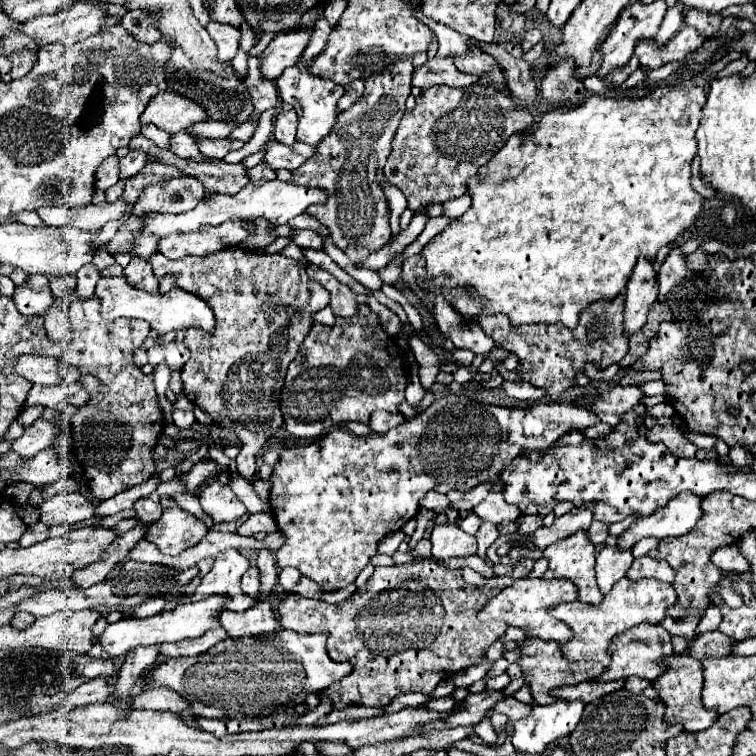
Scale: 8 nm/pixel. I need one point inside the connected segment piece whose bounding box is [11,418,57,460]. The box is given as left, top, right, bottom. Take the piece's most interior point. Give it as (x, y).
(37, 437)

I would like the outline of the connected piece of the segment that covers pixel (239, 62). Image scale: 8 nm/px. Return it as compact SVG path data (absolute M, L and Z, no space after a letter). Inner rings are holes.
M241 50L237 52L235 58L231 61L234 69L241 78L244 78L247 74L247 61L247 53Z

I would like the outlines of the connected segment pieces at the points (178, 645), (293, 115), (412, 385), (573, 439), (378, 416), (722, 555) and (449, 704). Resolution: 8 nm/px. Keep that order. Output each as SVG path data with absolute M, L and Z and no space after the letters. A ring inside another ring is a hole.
M215 628L209 630L207 634L199 636L199 638L185 638L183 642L173 642L173 644L163 644L161 652L169 658L179 658L179 656L197 656L207 652L209 648L213 648L217 642L227 640L229 634L223 628Z
M287 110L287 112L279 112L275 118L275 140L283 142L285 146L293 146L295 144L295 134L297 134L297 112L295 110Z
M411 376L409 378L409 384L407 384L407 392L405 392L405 398L411 406L419 406L419 402L423 400L425 396L425 390L421 388L421 382L419 382L419 376Z
M567 432L567 436L563 436L557 444L553 444L553 446L567 446L567 444L571 444L571 446L581 446L585 442L585 434L583 432Z
M375 412L371 416L369 426L371 426L373 432L383 434L383 432L391 430L393 426L399 426L399 422L405 422L405 416L401 412L395 412L395 414L391 414L391 412Z
M737 544L723 546L723 548L715 550L711 554L711 562L715 566L719 566L723 572L747 572L749 570L749 562L741 554L741 548Z
M451 696L447 698L437 698L437 700L431 700L429 704L425 704L425 708L431 708L431 710L451 710L455 706L455 700Z

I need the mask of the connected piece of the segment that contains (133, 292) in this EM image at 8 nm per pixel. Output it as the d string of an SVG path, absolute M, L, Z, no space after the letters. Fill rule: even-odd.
M111 276L111 278L99 280L95 288L95 296L101 300L101 314L107 320L115 320L121 316L141 318L141 320L147 320L151 324L151 330L159 334L179 332L187 328L203 328L207 332L215 330L215 314L211 306L207 306L207 302L203 302L203 298L199 298L197 294L191 294L179 286L171 288L167 294L147 294L145 290L131 286L131 282L127 282L123 276Z

